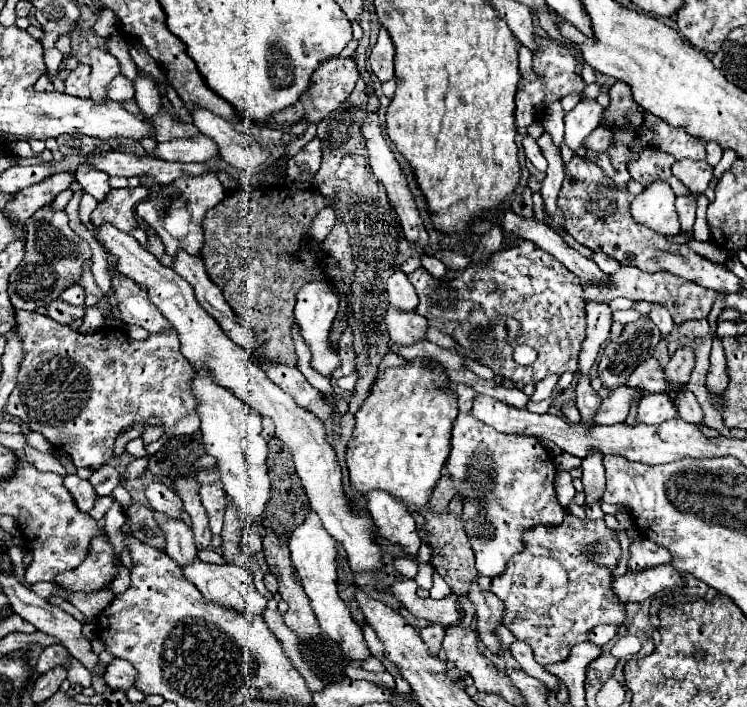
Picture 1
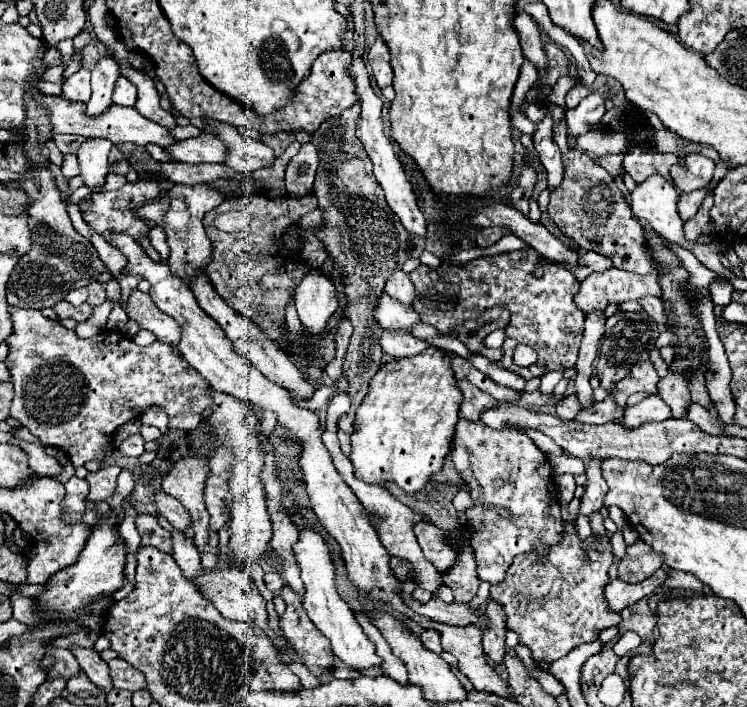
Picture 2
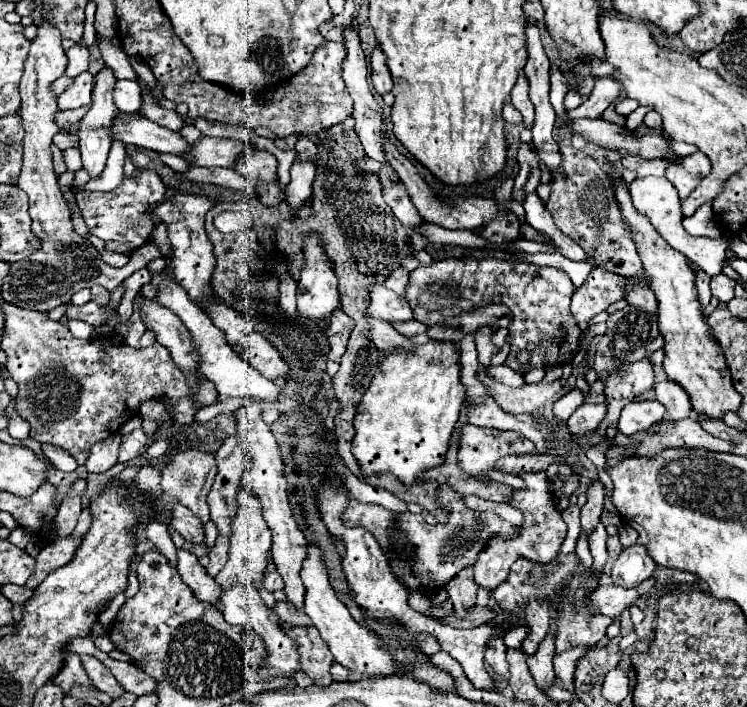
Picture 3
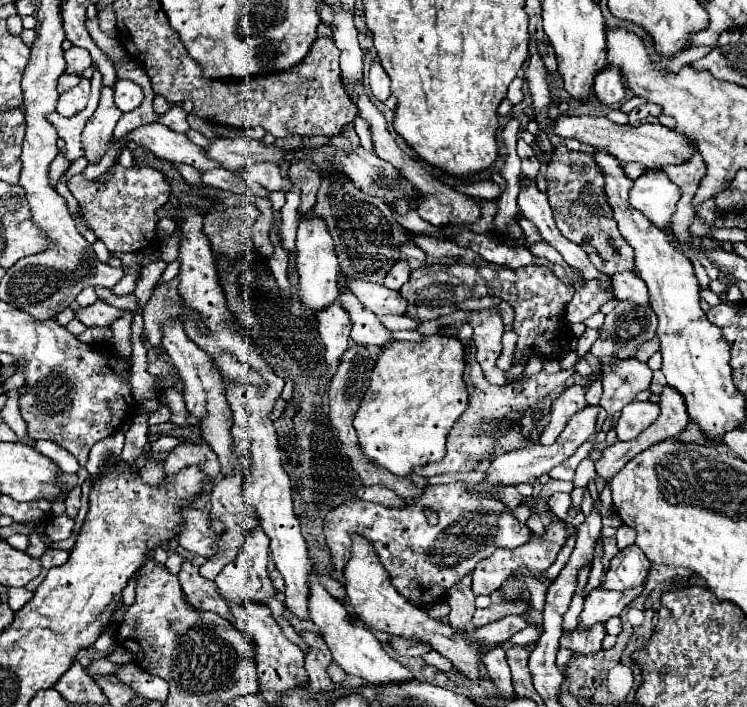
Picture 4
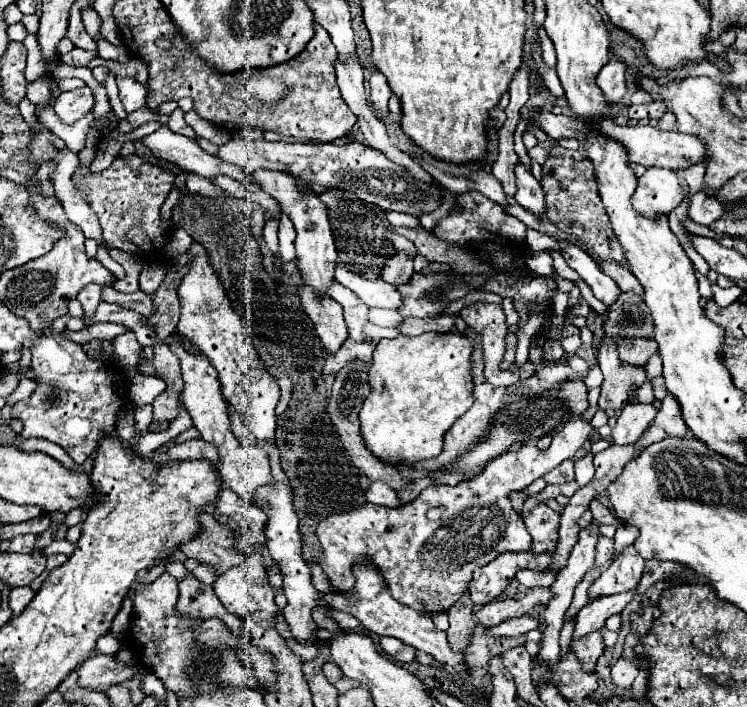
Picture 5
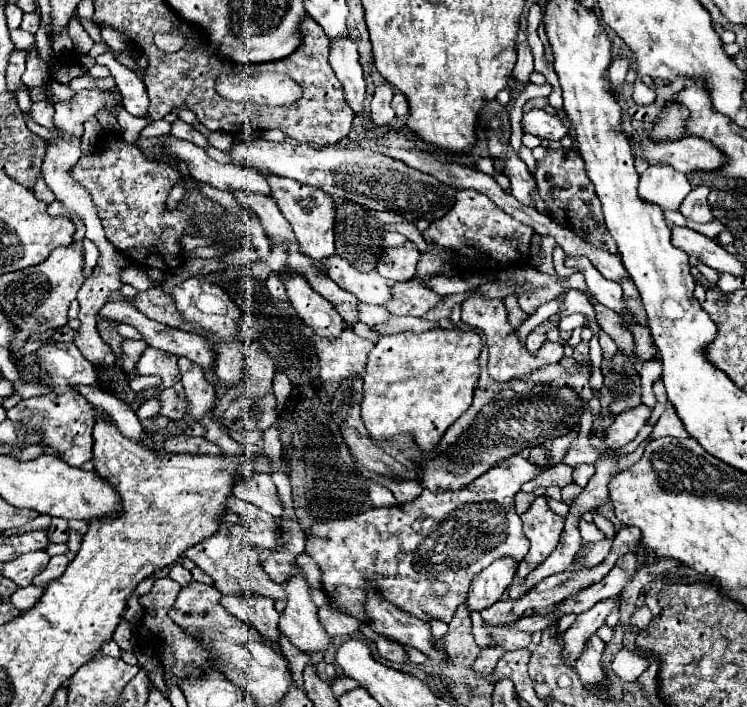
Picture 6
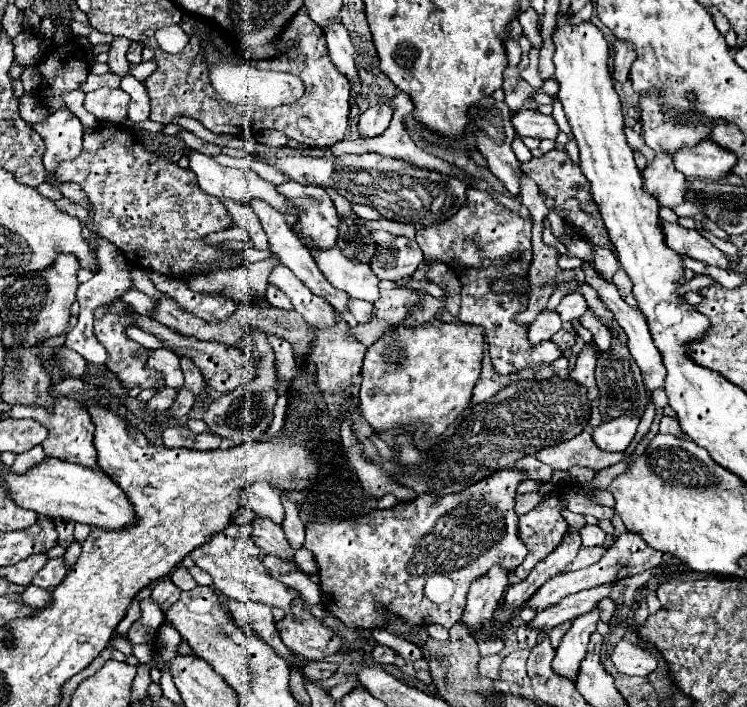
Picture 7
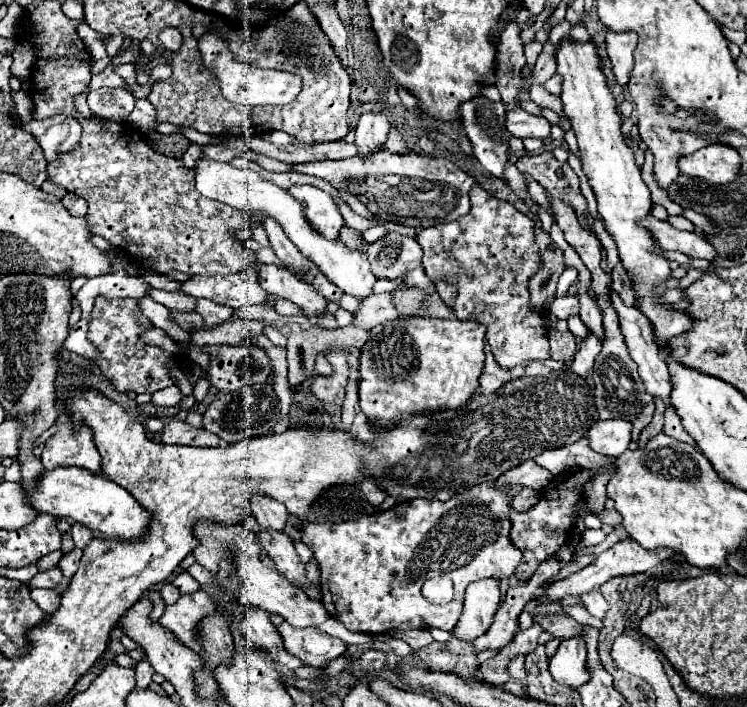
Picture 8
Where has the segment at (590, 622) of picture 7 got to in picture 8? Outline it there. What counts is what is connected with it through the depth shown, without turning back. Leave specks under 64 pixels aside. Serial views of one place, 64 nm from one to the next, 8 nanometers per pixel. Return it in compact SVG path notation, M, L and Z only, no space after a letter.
M580 634L562 640L560 648L550 658L550 674L556 682L570 688L578 688L580 684L588 682L586 642L580 638Z

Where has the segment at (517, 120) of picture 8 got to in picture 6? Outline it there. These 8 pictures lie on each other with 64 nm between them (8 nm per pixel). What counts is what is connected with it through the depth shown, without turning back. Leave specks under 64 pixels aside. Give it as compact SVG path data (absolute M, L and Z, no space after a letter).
M530 110L524 114L522 128L528 134L534 134L538 138L548 138L548 140L562 140L568 136L568 126L562 118L556 114L548 114L544 110Z

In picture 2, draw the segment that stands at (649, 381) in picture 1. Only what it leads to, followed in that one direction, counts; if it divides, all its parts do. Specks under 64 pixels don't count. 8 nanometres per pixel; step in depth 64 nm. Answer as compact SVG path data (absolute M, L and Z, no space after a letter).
M644 360L640 364L636 364L632 368L632 372L620 380L620 384L616 384L614 388L614 396L616 396L616 402L620 402L620 406L626 406L626 400L630 394L634 392L646 392L646 394L656 394L658 392L658 372L654 368L654 364L650 360Z

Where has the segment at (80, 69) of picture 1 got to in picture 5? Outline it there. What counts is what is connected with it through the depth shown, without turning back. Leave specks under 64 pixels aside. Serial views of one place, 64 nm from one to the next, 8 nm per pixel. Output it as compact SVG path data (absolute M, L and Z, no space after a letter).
M82 86L82 88L76 88L72 92L62 92L52 102L52 106L54 106L54 112L62 120L66 120L66 124L72 124L78 118L82 118L88 110L92 110L94 96L92 96L92 90L88 86Z

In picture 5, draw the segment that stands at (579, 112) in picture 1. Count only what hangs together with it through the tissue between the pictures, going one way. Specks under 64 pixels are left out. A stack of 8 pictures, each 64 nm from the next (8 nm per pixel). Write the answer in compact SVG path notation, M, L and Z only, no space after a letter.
M612 58L598 74L596 84L598 88L604 92L604 96L608 98L608 102L620 102L626 94L626 64Z

